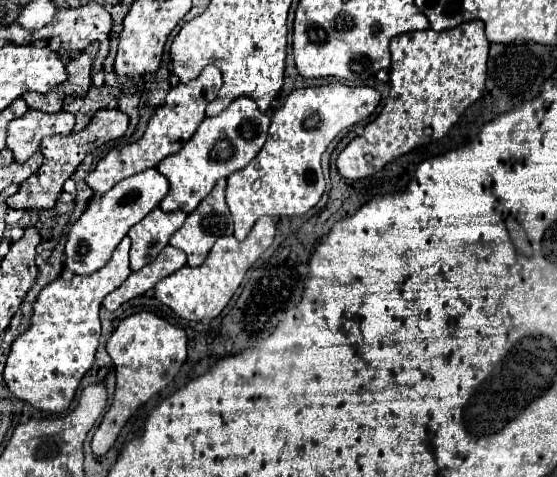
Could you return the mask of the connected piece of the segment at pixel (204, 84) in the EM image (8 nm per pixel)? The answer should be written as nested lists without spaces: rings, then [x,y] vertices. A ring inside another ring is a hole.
[[[207,65],[201,75],[189,83],[179,83],[175,87],[171,87],[171,91],[165,97],[165,103],[161,107],[155,109],[153,117],[149,119],[149,125],[145,129],[145,135],[131,143],[125,145],[121,149],[113,149],[109,151],[99,163],[97,167],[85,177],[85,183],[95,191],[95,193],[107,193],[115,183],[119,183],[125,177],[131,177],[133,173],[157,167],[157,163],[161,159],[165,159],[167,155],[179,151],[185,141],[189,141],[189,137],[195,133],[195,129],[199,127],[199,123],[205,119],[205,107],[217,97],[217,91],[221,89],[223,79],[221,79],[221,71],[215,65]]]

